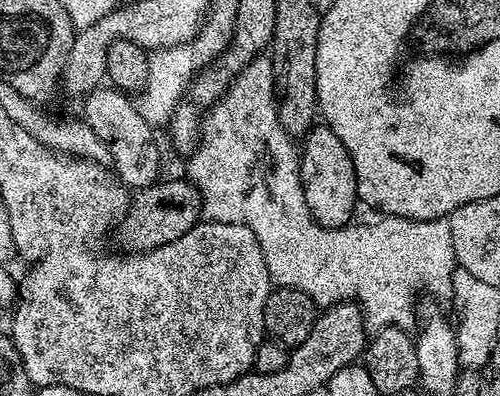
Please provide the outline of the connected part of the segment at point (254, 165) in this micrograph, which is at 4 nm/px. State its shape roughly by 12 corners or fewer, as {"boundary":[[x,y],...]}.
{"boundary":[[272,58],[207,110],[187,180],[277,286],[411,330],[447,298],[450,223],[323,229]]}

